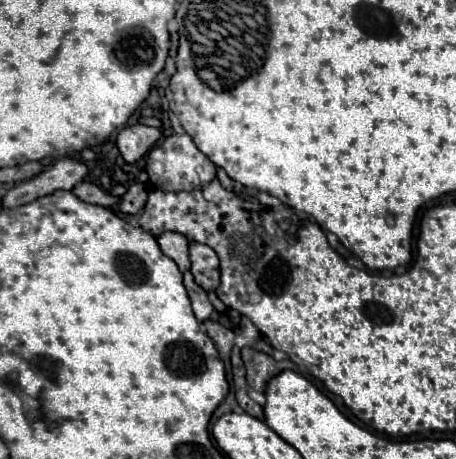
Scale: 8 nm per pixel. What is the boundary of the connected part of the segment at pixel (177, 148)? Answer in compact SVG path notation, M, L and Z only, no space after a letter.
M171 135L147 155L147 173L153 187L161 191L191 191L215 179L217 167L195 147L187 135Z

